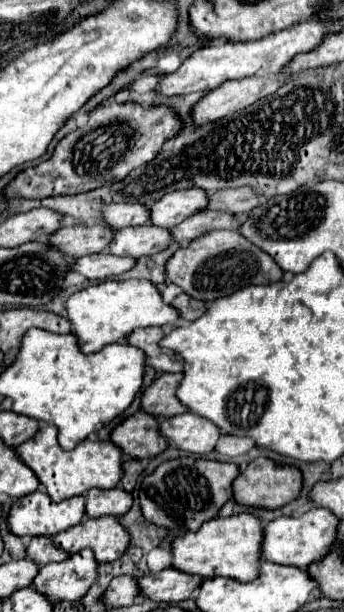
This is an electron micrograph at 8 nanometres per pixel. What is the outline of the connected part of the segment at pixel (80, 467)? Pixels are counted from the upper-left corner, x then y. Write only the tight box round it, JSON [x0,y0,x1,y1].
[16,423,122,503]

